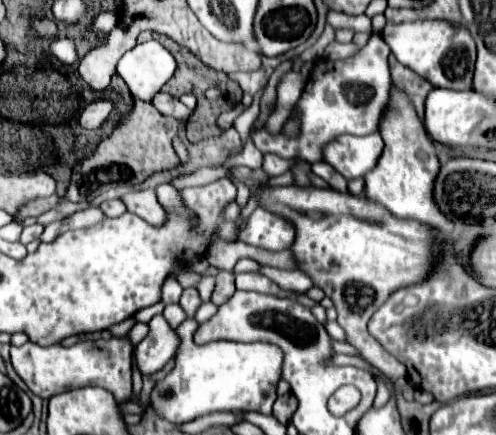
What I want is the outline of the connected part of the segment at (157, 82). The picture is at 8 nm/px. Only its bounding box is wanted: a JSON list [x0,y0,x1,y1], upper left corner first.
[118,42,174,100]

